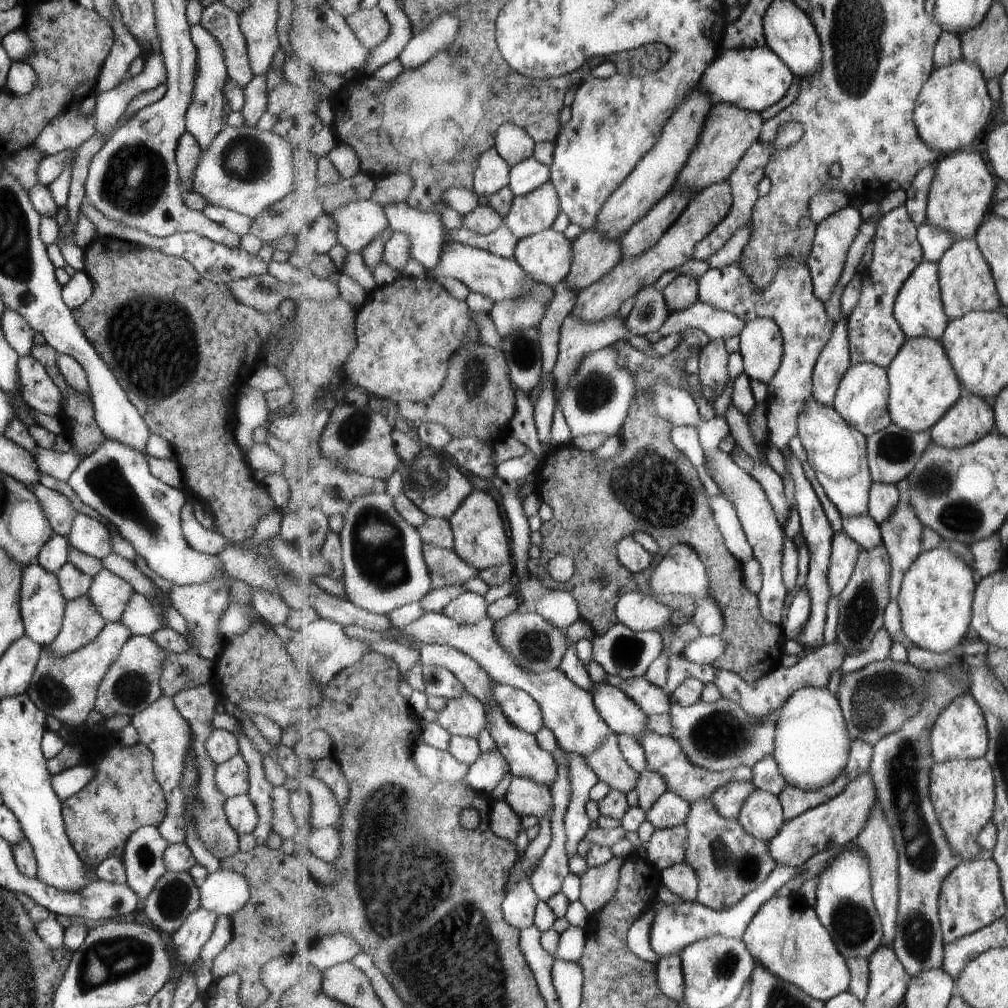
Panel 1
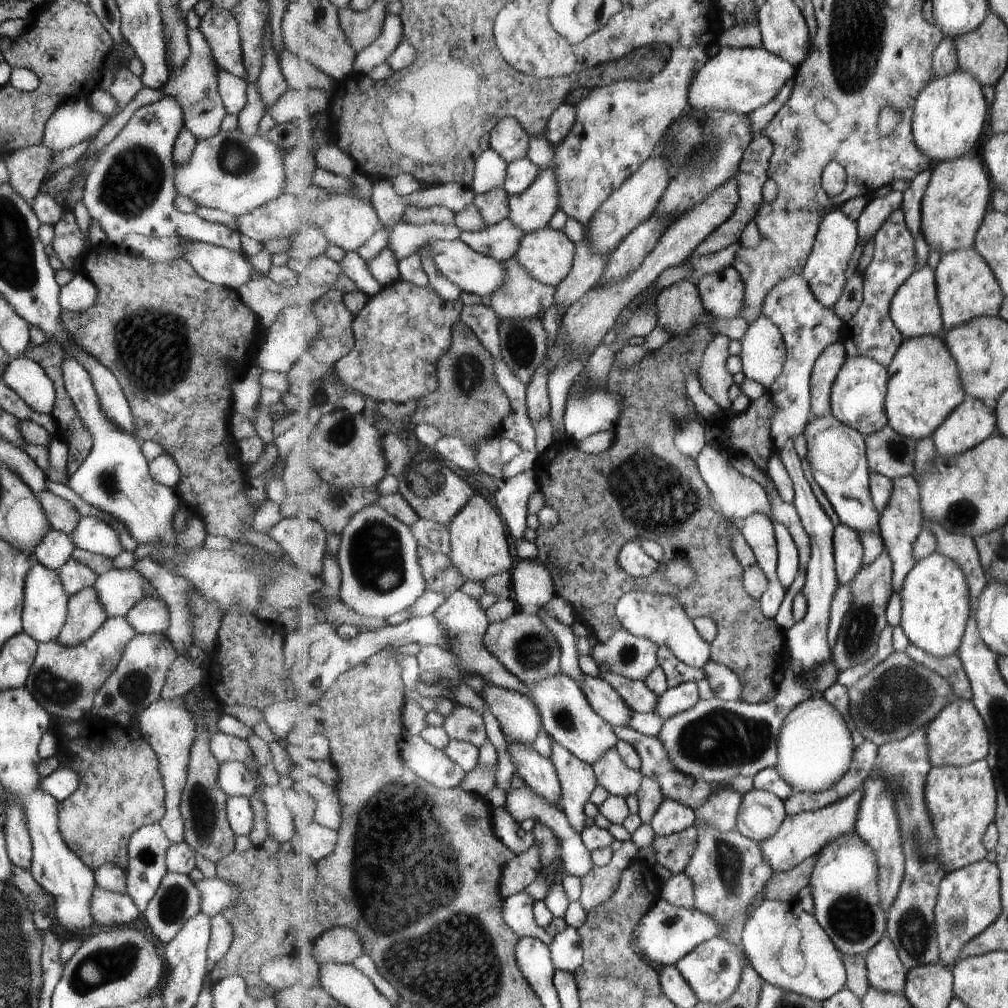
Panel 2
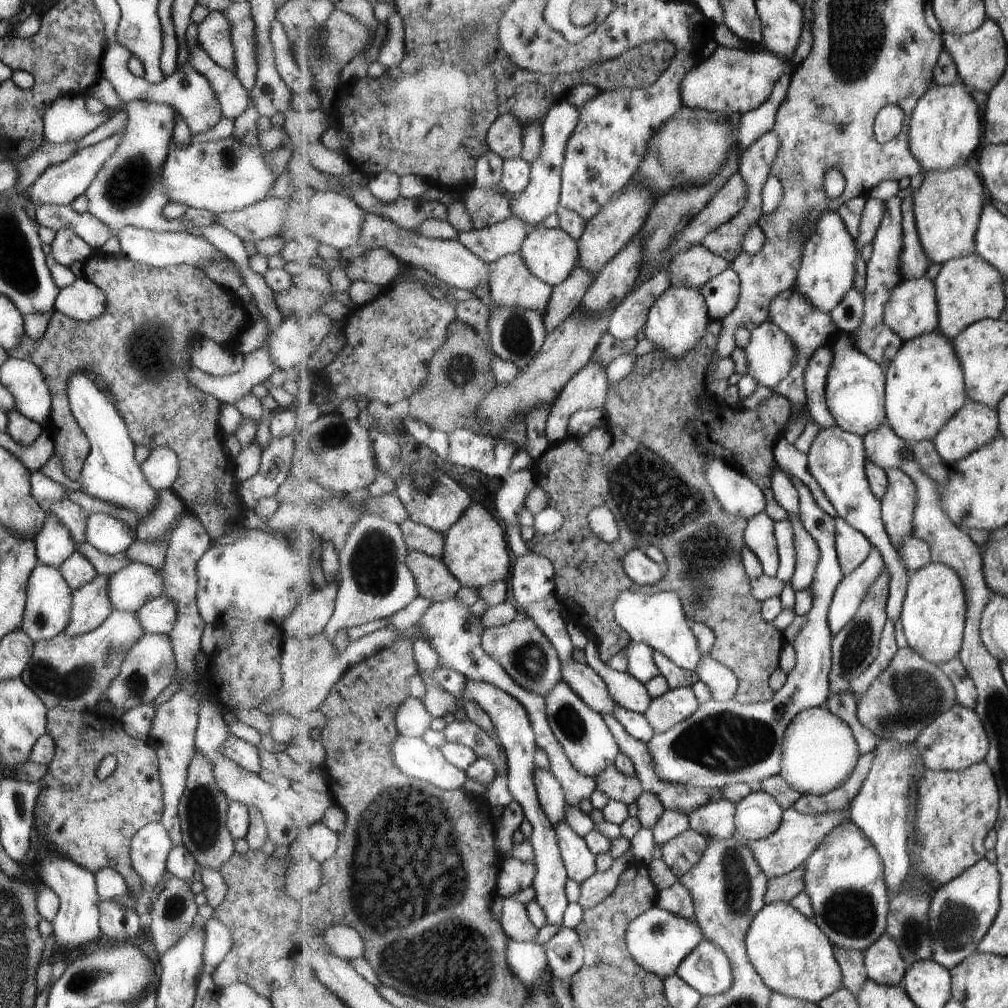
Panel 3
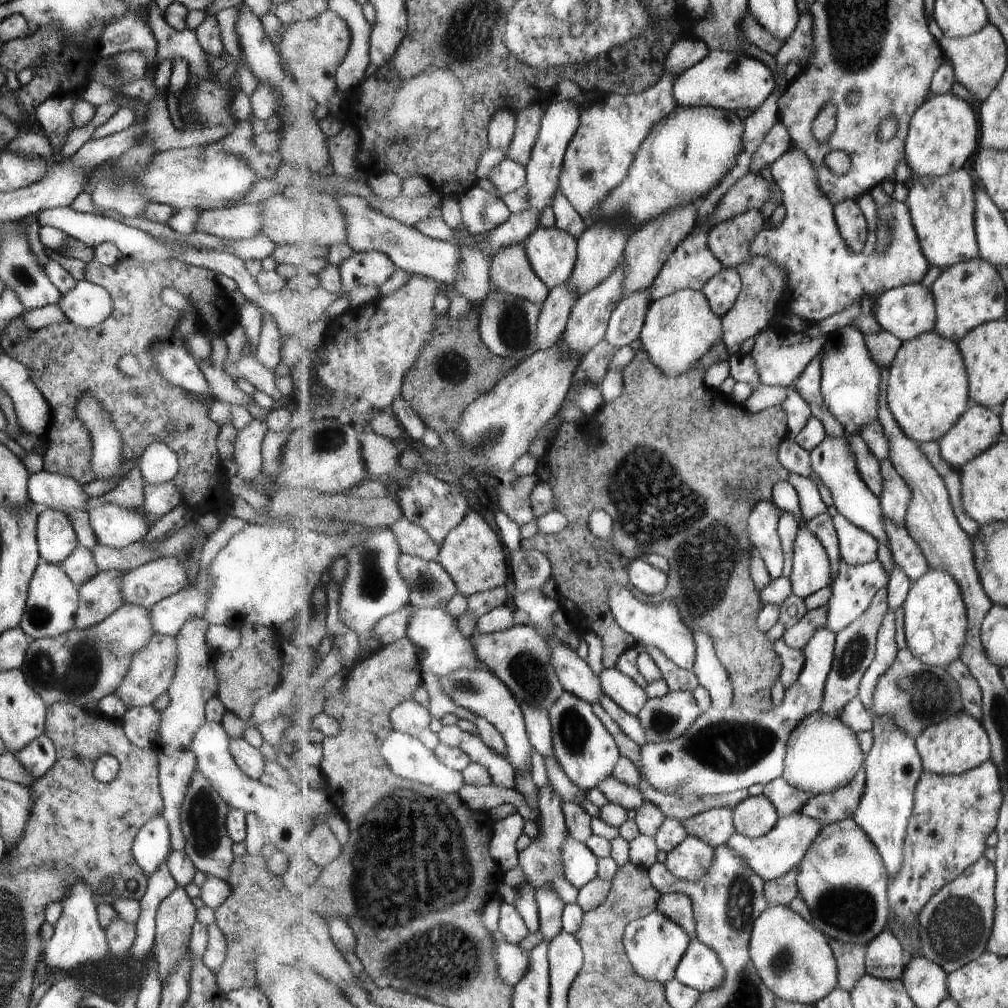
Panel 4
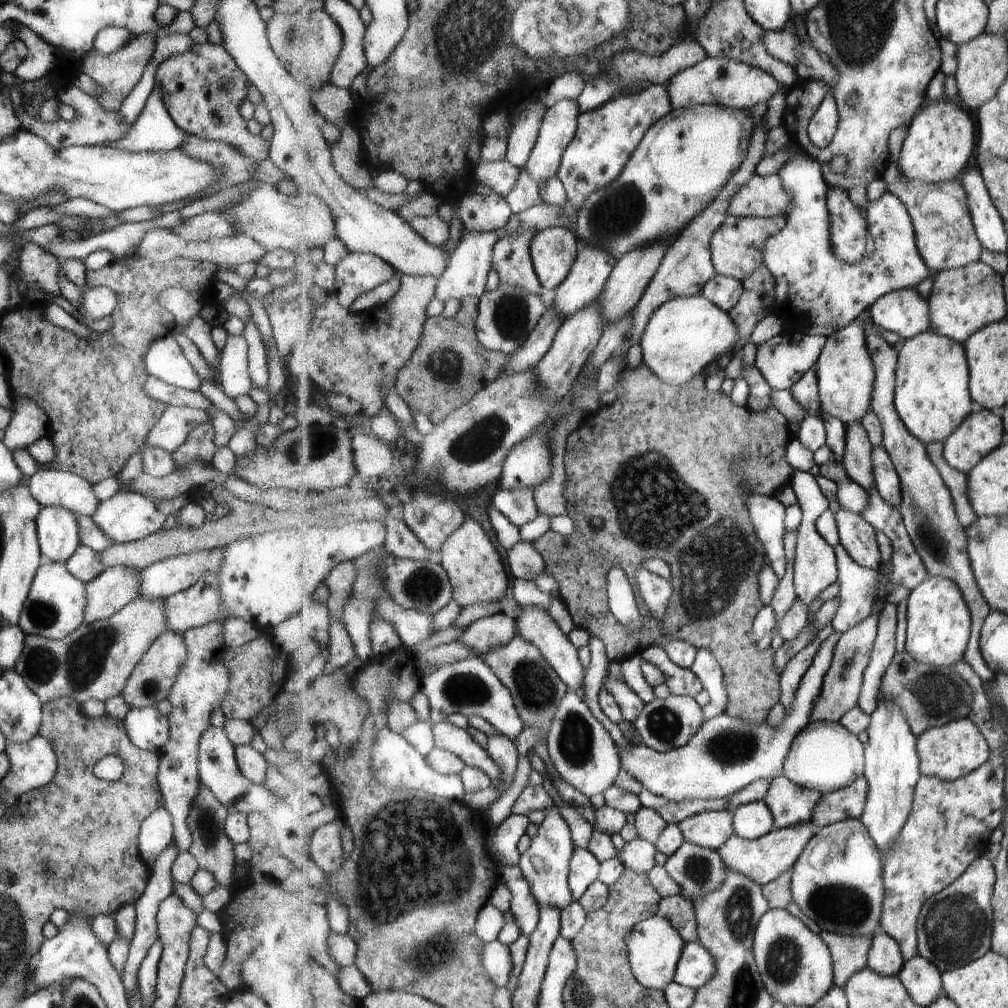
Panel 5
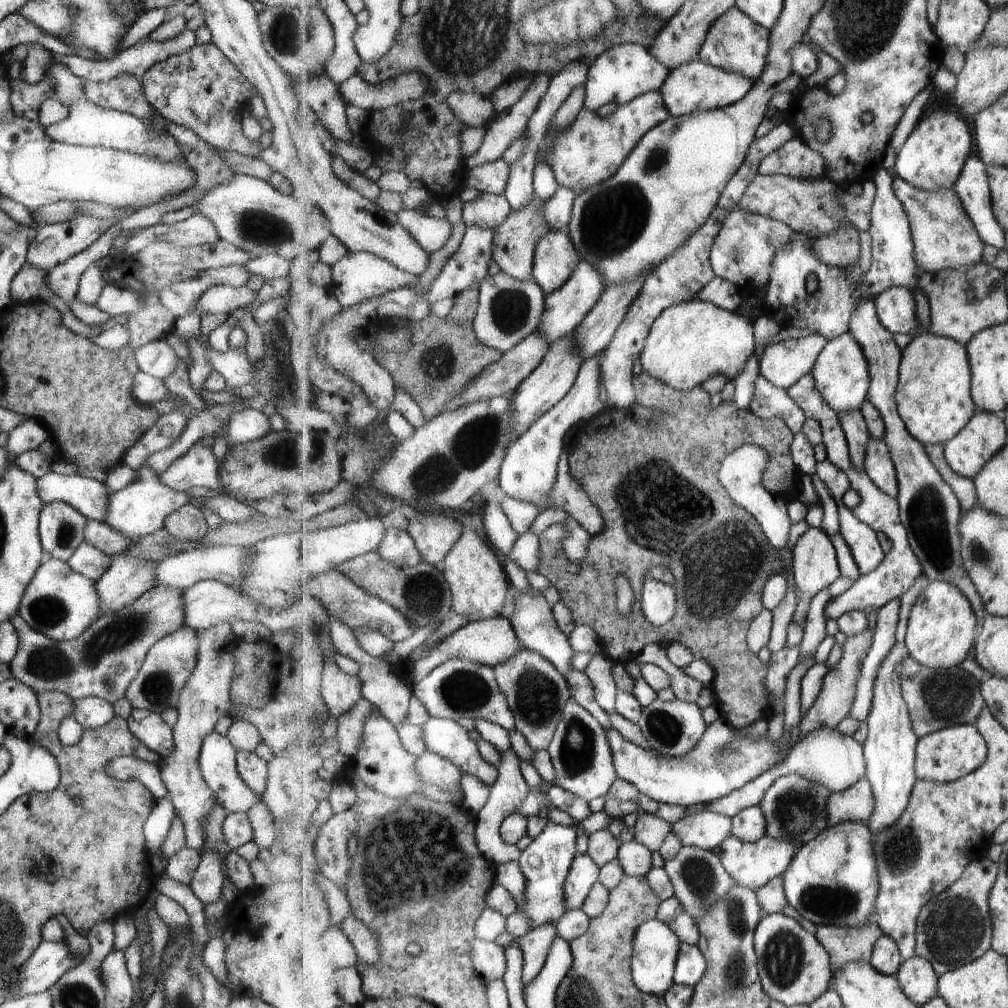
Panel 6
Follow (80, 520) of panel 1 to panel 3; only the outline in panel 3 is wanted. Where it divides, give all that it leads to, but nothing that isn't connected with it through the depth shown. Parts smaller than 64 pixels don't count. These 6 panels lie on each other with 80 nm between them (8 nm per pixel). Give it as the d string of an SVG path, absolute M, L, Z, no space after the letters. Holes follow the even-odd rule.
M91 513L86 518L84 542L101 552L114 555L125 551L134 540L129 527L117 517L107 513Z

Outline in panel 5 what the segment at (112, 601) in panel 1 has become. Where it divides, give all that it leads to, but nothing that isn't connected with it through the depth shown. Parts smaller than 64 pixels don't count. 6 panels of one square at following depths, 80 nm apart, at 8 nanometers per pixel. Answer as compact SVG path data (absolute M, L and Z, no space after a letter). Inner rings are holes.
M213 547L155 561L146 567L143 567L139 573L138 591L136 598L143 597L144 599L165 599L173 593L189 588L197 582L200 576L203 576L207 571L218 574L218 568L221 564L225 547Z

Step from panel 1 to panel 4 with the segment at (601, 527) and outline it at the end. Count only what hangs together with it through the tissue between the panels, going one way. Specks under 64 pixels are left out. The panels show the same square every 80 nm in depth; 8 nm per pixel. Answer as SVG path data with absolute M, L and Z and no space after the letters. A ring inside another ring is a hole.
M719 341L699 362L696 362L689 372L678 377L668 377L660 371L660 368L649 358L648 352L643 348L639 350L635 358L623 369L623 388L620 396L610 403L605 403L592 417L583 423L567 424L565 423L560 430L556 449L552 456L551 465L542 467L539 476L546 476L547 480L554 488L554 497L556 502L556 510L565 513L569 521L569 526L562 532L554 535L553 533L539 533L531 540L523 540L523 548L527 550L539 550L549 558L552 562L552 578L557 583L560 597L558 602L561 608L566 612L572 626L577 631L594 632L598 634L604 642L603 662L607 669L615 668L617 658L631 646L638 645L636 638L623 630L623 627L617 622L611 607L609 606L609 593L613 583L621 583L629 590L633 590L629 584L634 584L630 580L628 568L630 564L649 553L655 553L664 556L670 564L671 570L668 572L668 587L665 592L661 593L661 602L673 601L679 609L681 620L685 622L688 629L693 633L707 633L712 636L716 653L721 659L723 666L729 673L734 686L734 702L735 706L745 708L754 708L763 712L769 712L773 709L773 696L771 690L775 686L775 682L781 678L781 656L777 654L775 641L768 639L767 633L764 633L758 624L758 618L764 602L760 597L756 584L752 579L752 550L755 548L750 534L747 532L747 520L749 520L749 512L755 504L760 500L766 500L773 503L774 488L783 481L787 481L790 472L781 464L778 450L781 443L787 439L789 428L787 427L787 417L785 411L781 407L767 407L761 412L752 413L741 405L736 404L730 398L718 390L709 388L706 383L705 375L707 371L721 361L729 361L731 354L723 341ZM734 489L739 491L742 497L738 501L734 501L730 497L730 491ZM593 511L605 511L614 522L614 535L610 540L605 540L593 535L589 528L589 515Z

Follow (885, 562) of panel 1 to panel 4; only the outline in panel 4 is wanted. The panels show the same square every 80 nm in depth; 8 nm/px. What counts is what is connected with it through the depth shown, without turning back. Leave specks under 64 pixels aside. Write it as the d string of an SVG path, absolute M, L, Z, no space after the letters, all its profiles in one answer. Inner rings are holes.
M885 587L877 592L871 606L859 620L838 633L834 665L825 685L823 707L819 712L837 717L852 700L860 696L860 684L868 668L876 659L876 642L889 609L888 587Z

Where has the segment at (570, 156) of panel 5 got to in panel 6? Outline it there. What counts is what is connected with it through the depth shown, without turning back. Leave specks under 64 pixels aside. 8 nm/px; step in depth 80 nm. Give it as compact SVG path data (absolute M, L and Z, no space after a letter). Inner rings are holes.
M660 91L647 93L626 105L617 105L616 111L606 119L599 118L595 111L584 107L572 125L554 136L554 149L546 156L546 162L553 169L560 186L577 187L584 192L591 190L615 176L640 140L671 116Z

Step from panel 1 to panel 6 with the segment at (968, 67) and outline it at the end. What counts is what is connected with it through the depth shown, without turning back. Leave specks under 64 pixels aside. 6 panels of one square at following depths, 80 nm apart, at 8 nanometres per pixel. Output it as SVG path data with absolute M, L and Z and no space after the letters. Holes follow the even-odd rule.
M938 111L925 120L918 121L898 152L894 174L921 190L951 189L961 178L971 152L973 152L973 136L965 120L961 120L951 112Z

